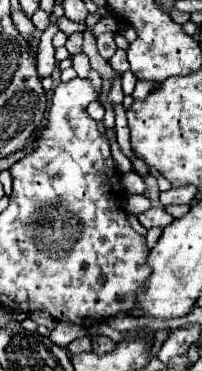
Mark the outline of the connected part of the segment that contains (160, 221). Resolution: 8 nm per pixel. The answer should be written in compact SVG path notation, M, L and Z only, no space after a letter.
M149 208L149 210L145 210L145 212L141 212L139 216L139 222L149 230L149 228L165 228L165 226L169 226L175 218L169 214L169 212L165 212L165 208Z

